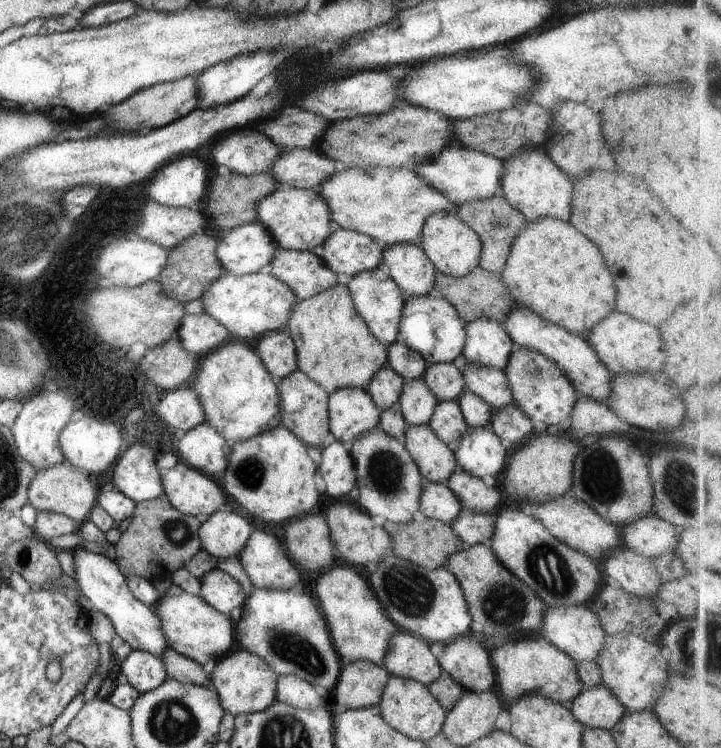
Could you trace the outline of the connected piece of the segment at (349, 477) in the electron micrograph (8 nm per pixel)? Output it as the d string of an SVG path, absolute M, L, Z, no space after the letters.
M336 441L323 448L319 467L326 483L326 494L334 500L349 499L349 492L357 484L357 475L348 446Z

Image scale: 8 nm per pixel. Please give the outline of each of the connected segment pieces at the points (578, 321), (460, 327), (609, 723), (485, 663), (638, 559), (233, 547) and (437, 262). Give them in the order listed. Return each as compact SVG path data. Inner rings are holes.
M551 217L527 222L500 276L518 307L528 308L572 335L588 336L600 320L616 310L616 286L596 244L570 224Z
M434 294L406 298L407 304L399 325L397 342L418 352L427 365L454 363L463 354L467 338L466 325L458 317L456 308Z
M603 685L584 691L572 702L568 709L585 728L611 731L627 714L616 696Z
M467 635L446 645L444 653L437 660L443 672L465 691L482 693L495 686L495 673L489 654L489 647Z
M618 548L603 562L602 576L606 578L606 584L622 588L636 599L650 599L663 586L661 577L654 570L652 558Z
M225 507L217 511L200 526L199 538L203 547L214 559L237 557L244 551L254 532L250 522Z
M437 213L426 220L423 228L419 246L438 273L451 278L461 278L467 276L474 268L479 267L481 260L480 238L472 231L472 228L459 220L457 214Z

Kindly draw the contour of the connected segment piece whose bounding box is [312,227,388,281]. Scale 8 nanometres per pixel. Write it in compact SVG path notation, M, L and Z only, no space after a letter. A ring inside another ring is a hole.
M337 227L335 234L312 252L346 281L378 269L387 248L367 235Z

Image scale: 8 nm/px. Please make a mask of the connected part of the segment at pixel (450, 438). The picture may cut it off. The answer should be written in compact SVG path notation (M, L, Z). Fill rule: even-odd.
M438 401L429 428L442 442L456 448L459 441L469 432L468 424L456 401Z

